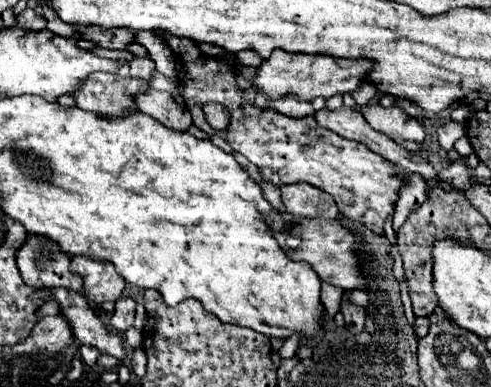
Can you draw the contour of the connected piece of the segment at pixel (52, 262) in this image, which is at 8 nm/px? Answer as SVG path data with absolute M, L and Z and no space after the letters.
M26 235L24 245L16 251L16 263L22 281L32 289L74 289L82 291L82 283L70 273L70 255L62 253L60 245L44 235Z

